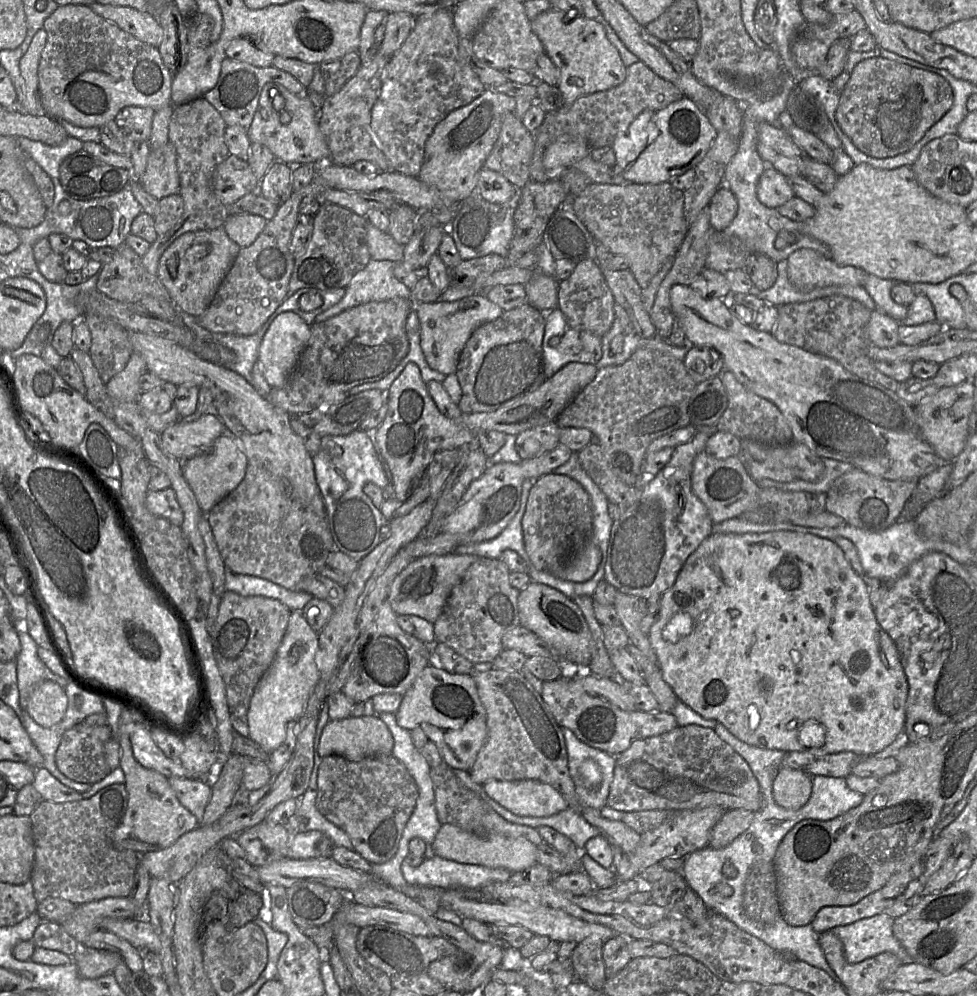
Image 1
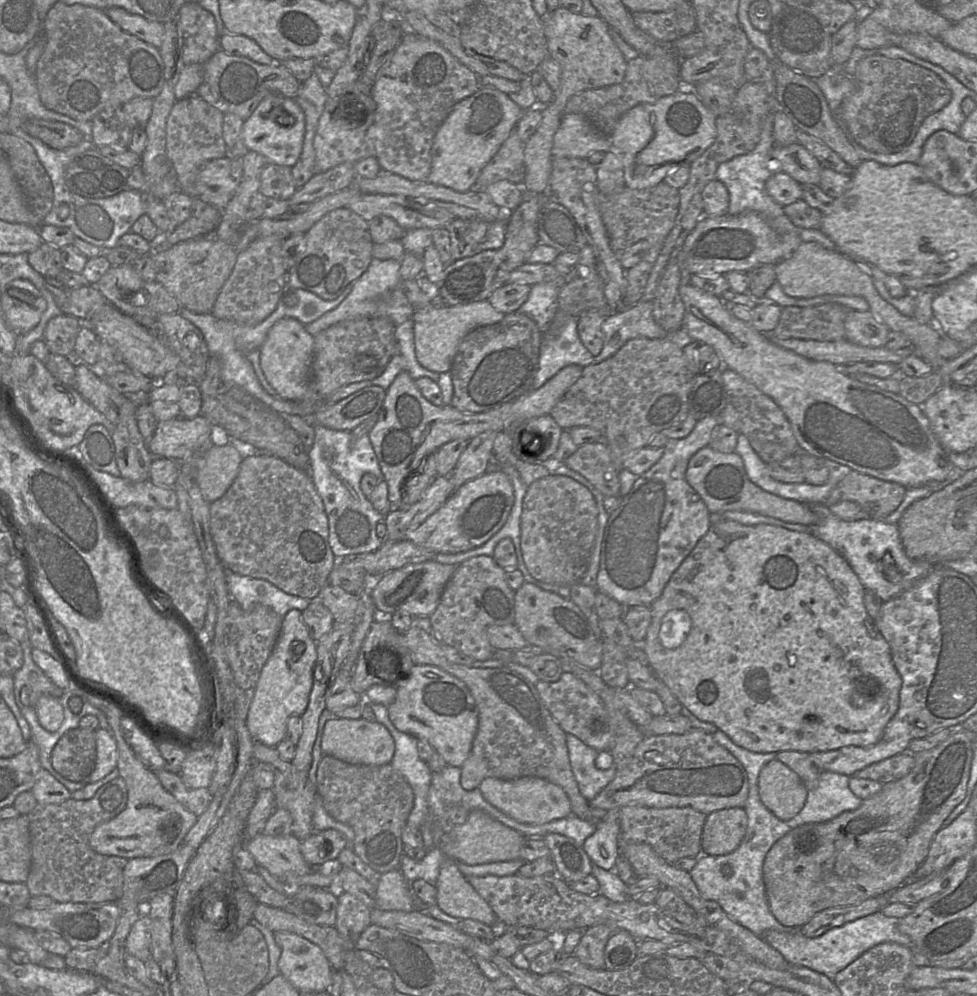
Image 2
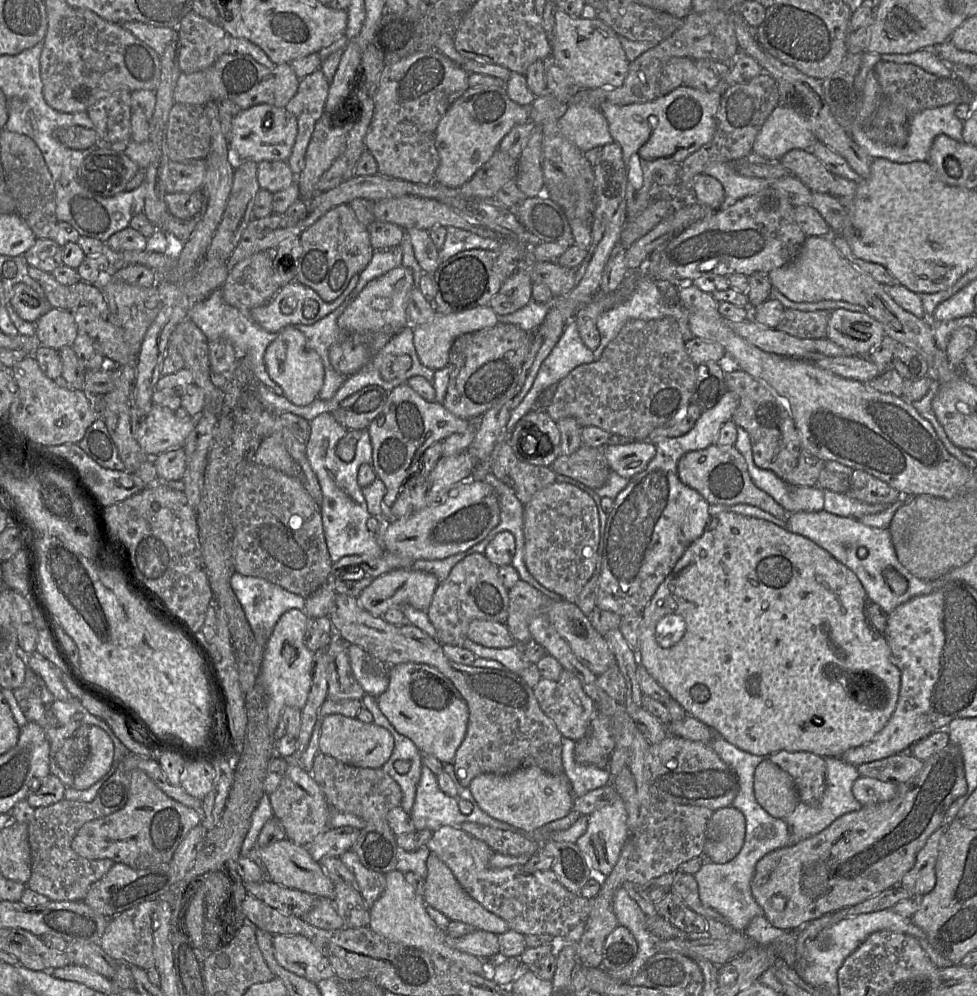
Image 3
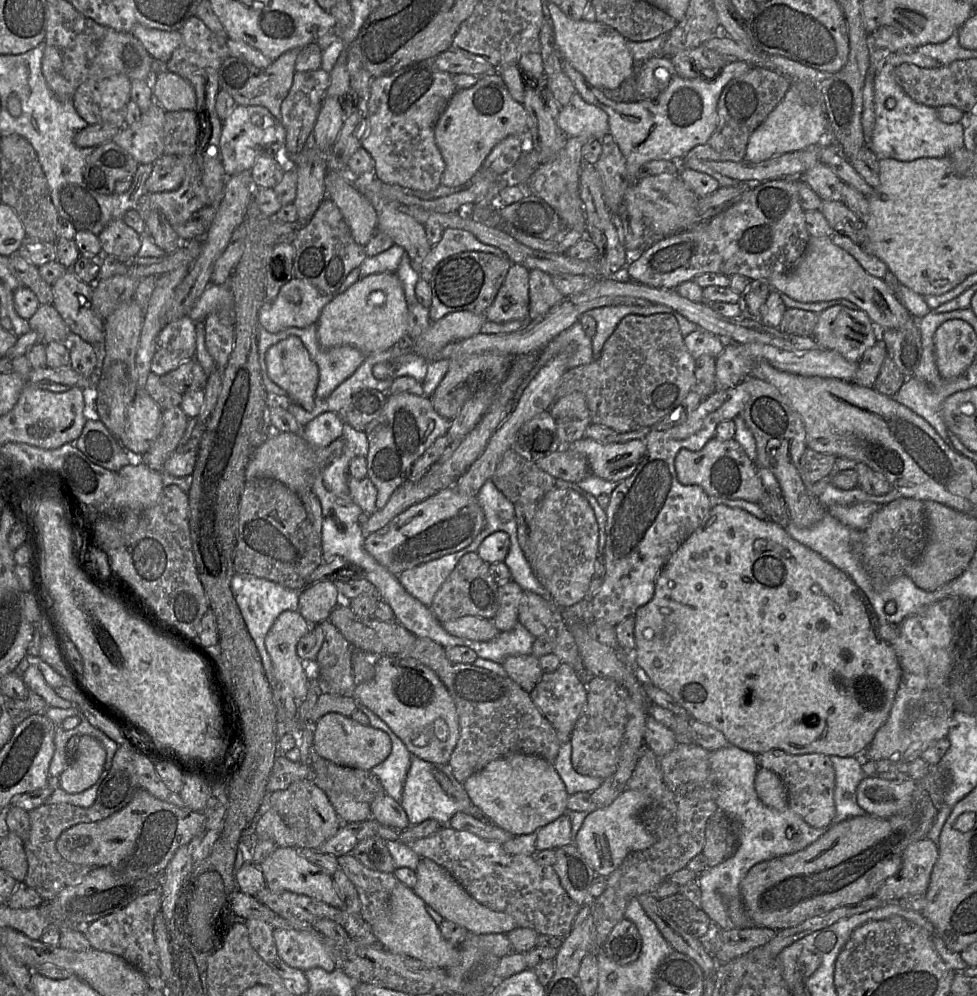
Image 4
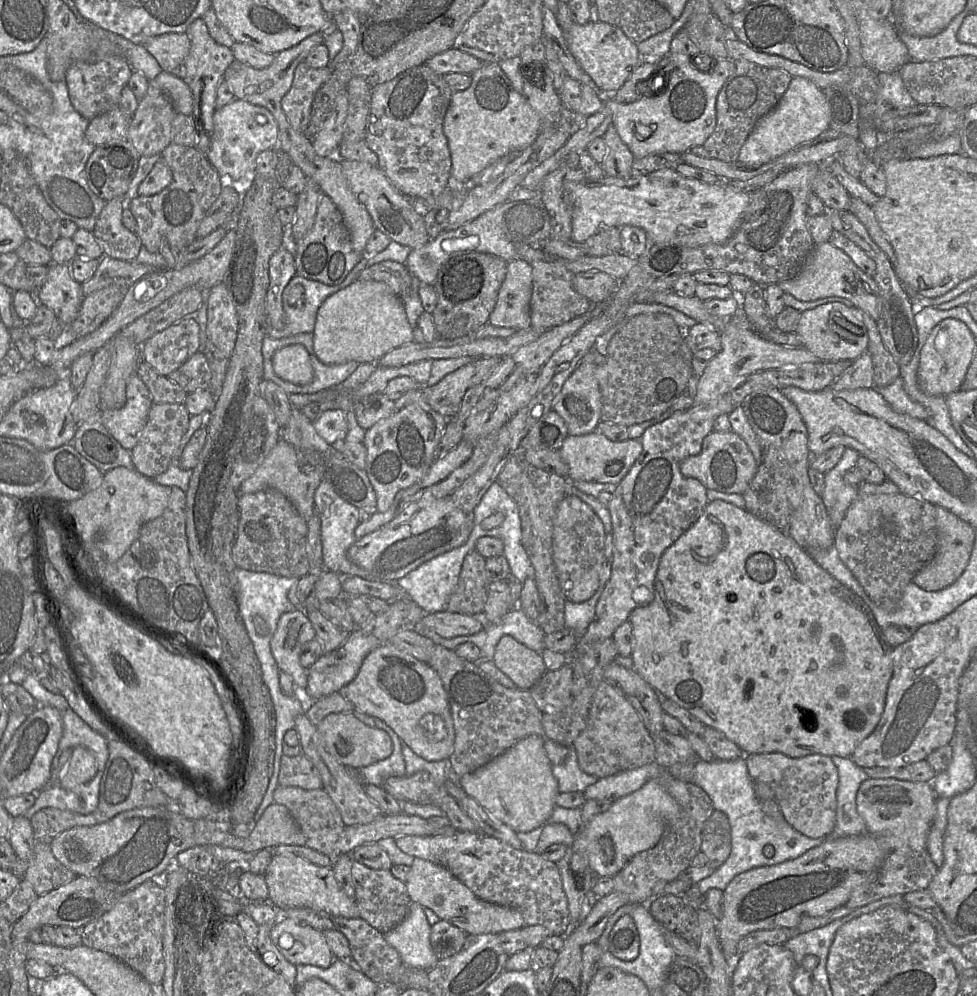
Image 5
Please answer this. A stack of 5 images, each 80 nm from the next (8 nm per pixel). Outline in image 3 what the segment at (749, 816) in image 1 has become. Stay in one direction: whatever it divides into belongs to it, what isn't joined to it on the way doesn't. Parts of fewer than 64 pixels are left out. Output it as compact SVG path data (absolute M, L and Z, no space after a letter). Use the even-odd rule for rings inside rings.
M728 806L714 811L707 829L703 854L713 863L726 863L741 850L746 832L744 814Z

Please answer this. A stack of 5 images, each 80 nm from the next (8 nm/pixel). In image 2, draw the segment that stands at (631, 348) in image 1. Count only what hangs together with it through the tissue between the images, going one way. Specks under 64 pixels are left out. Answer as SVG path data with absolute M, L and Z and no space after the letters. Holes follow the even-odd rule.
M643 299L609 315L601 329L603 348L601 353L594 357L594 364L613 356L626 342L635 338L668 338L682 349L693 341L684 325L671 333L660 327L653 318L653 301Z

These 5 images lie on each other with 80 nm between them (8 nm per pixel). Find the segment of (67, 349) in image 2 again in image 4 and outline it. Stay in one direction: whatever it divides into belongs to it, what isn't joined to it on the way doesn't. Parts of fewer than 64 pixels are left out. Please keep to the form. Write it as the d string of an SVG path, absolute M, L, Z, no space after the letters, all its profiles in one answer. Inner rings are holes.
M40 304L28 320L30 329L37 332L43 343L69 343L73 333L52 304Z

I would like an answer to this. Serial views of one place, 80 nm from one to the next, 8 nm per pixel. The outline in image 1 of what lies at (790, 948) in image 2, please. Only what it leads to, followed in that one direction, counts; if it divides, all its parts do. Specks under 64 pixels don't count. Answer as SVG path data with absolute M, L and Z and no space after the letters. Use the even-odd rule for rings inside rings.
M881 913L845 926L837 926L832 931L843 943L844 956L850 964L883 952L893 953L902 964L915 963L894 936L893 923L892 917Z

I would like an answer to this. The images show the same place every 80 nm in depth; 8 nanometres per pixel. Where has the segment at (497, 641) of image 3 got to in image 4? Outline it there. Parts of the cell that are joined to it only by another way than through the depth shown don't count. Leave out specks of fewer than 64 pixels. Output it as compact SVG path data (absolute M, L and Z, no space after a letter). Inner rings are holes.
M463 616L442 626L451 635L482 642L490 641L500 632L491 619L476 616Z

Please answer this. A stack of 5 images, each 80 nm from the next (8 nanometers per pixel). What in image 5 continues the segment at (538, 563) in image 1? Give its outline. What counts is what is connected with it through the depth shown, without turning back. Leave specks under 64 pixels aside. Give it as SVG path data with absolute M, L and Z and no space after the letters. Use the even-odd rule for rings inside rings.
M566 495L558 505L552 537L552 558L566 600L580 603L598 589L603 564L605 530L600 518L576 496Z

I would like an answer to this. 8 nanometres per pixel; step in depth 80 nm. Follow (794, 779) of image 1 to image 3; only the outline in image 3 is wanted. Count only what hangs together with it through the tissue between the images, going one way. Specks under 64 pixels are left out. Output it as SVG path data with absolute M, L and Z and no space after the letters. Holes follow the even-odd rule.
M768 759L757 766L753 788L759 805L774 818L789 816L800 803L792 777Z

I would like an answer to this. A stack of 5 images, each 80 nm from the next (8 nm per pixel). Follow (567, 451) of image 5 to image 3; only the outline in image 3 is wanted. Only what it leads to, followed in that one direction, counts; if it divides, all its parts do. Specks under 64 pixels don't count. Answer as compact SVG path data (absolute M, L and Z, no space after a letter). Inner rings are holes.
M637 441L601 448L611 472L630 479L642 472L656 454L650 441Z

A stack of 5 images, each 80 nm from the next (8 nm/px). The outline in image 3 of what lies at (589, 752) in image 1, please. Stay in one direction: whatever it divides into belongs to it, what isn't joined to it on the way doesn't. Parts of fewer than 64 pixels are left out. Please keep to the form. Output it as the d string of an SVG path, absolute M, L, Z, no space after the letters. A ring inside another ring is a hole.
M563 737L562 762L566 776L570 781L571 793L574 797L607 785L610 772L608 768L598 768L592 764L578 763L574 758L576 741Z

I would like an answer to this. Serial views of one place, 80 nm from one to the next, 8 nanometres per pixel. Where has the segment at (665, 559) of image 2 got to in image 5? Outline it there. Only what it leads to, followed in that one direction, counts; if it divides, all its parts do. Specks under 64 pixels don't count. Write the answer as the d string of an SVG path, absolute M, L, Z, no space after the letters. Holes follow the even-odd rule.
M851 360L820 362L816 364L803 364L799 367L764 370L754 373L741 385L721 398L712 400L707 404L692 406L683 412L676 412L670 418L646 429L641 439L635 439L640 440L642 452L626 476L617 484L608 504L613 536L611 576L596 604L593 621L586 632L578 639L572 653L581 644L601 643L605 639L612 637L614 631L629 619L633 609L645 606L643 603L651 602L654 599L654 579L663 552L700 518L706 505L709 503L705 486L695 478L683 476L680 471L680 463L687 457L698 455L701 452L702 442L713 431L715 419L722 414L729 415L735 408L742 406L744 400L756 391L770 388L782 390L788 386L794 386L807 392L817 392L826 389L850 367L852 362ZM639 586L645 586L649 590L649 598L644 602L636 602L633 599L633 592Z

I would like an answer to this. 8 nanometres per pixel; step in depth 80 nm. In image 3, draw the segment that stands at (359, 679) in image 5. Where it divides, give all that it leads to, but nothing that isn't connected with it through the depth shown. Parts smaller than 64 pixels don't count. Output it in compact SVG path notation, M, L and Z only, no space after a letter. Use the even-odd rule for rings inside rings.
M422 663L396 664L389 668L387 677L387 690L376 697L382 713L398 733L414 742L420 752L435 756L443 764L453 764L456 752L465 737L469 720L467 703L454 684L438 669Z

